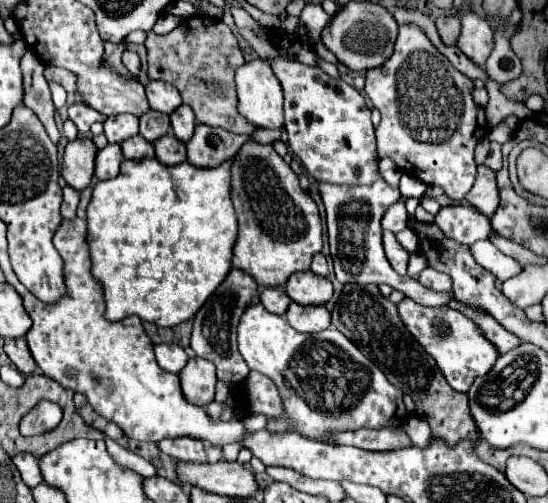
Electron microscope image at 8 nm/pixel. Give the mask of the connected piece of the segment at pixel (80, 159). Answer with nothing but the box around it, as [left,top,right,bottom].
[61,138,97,190]

